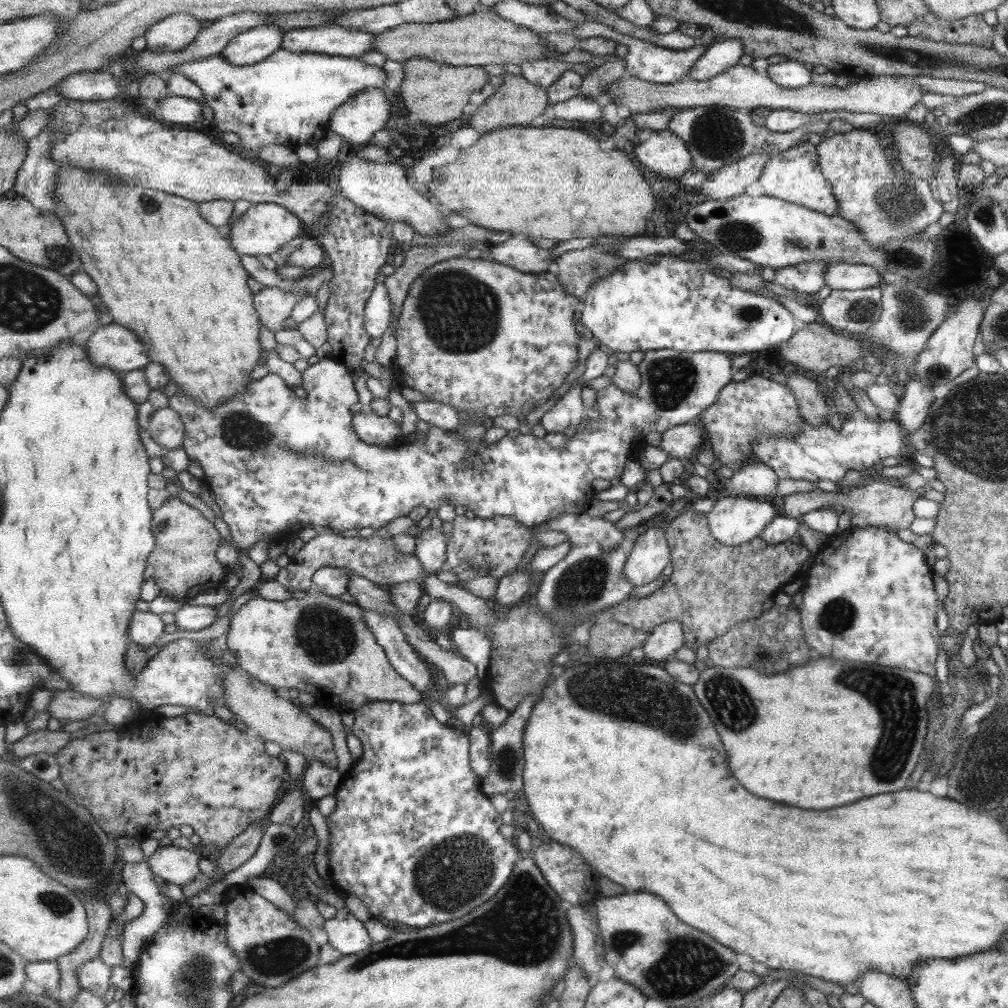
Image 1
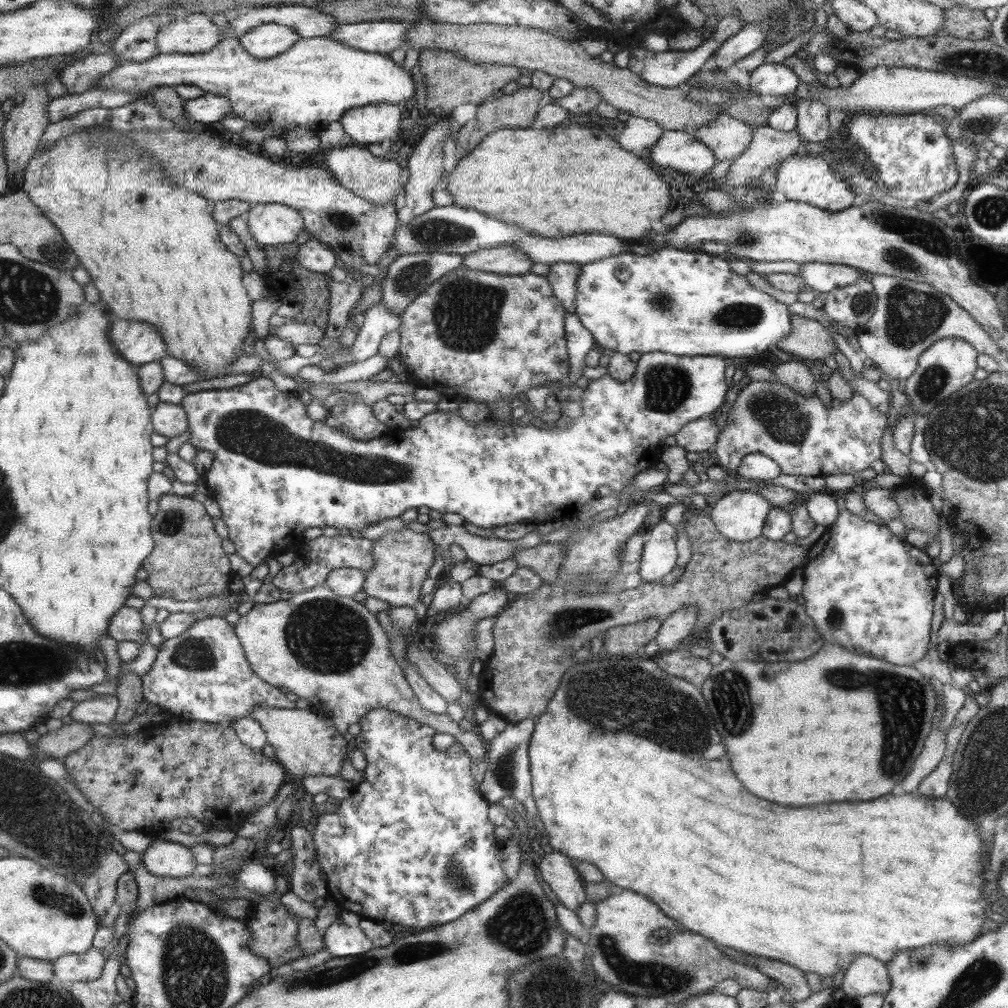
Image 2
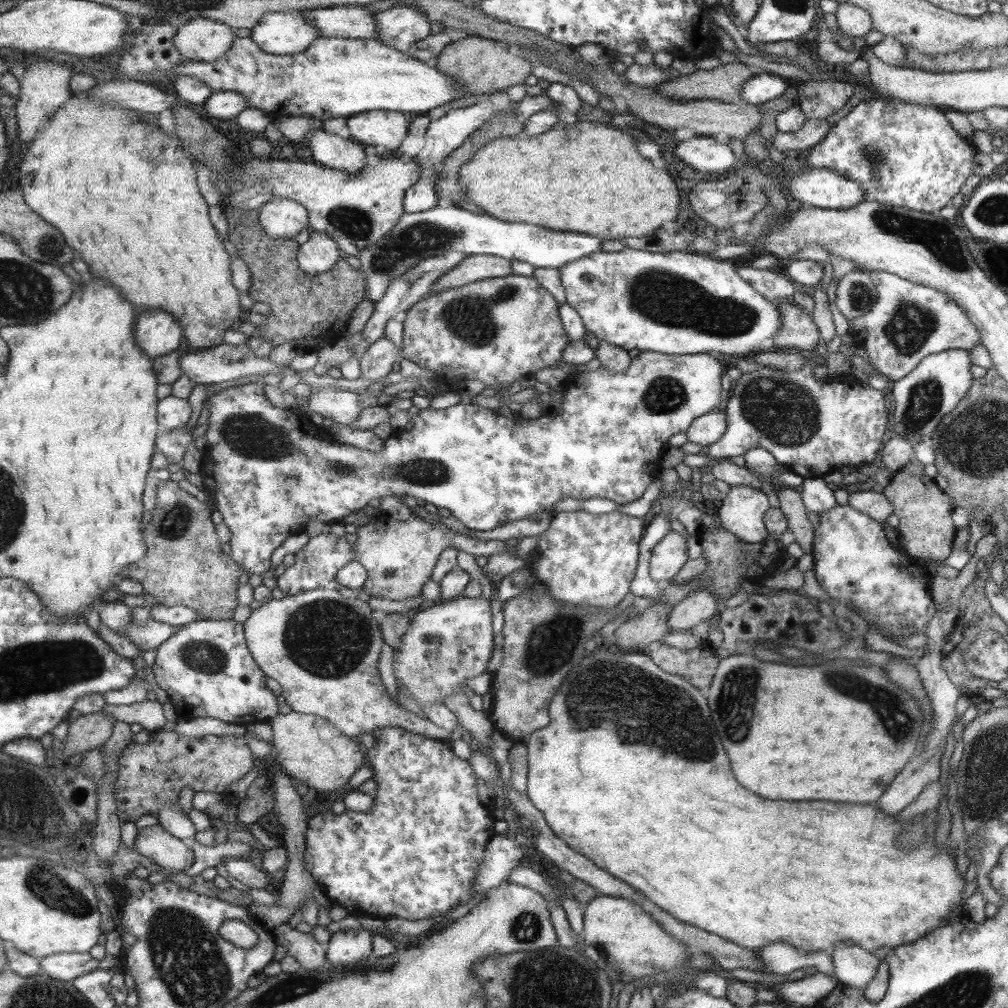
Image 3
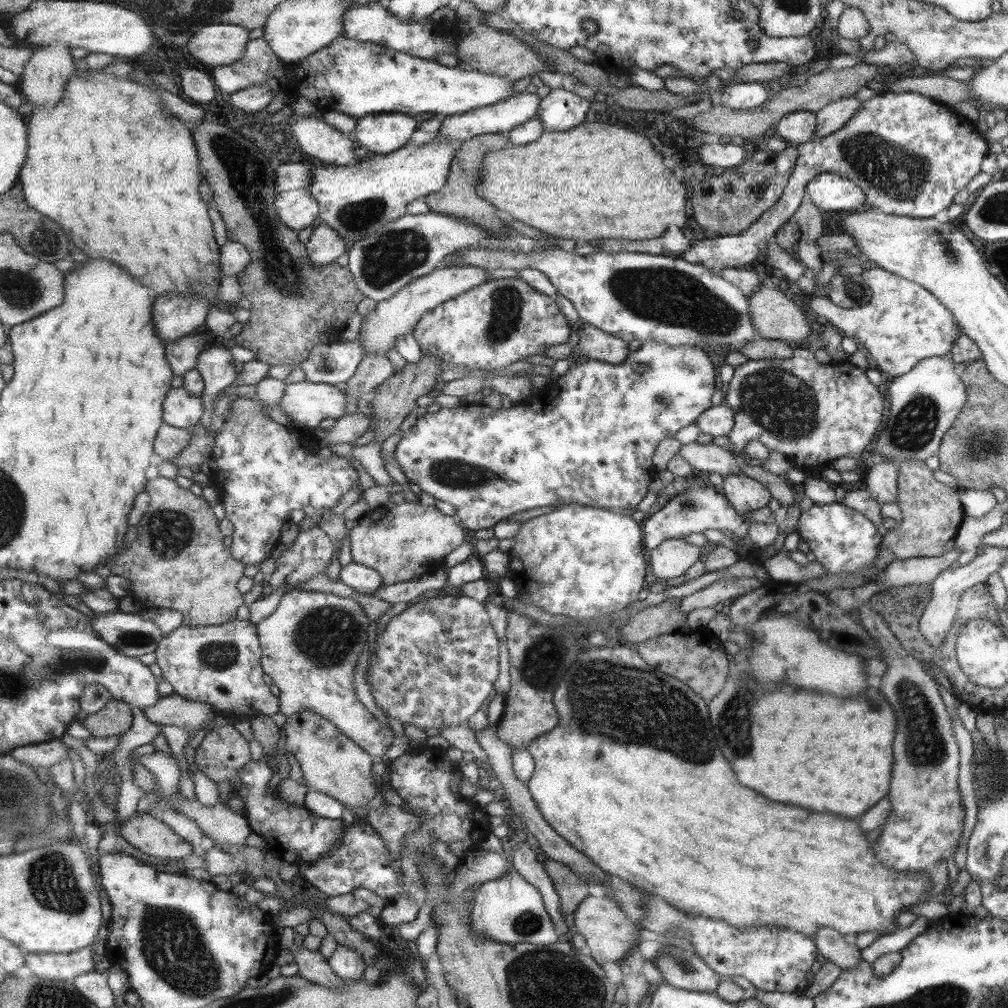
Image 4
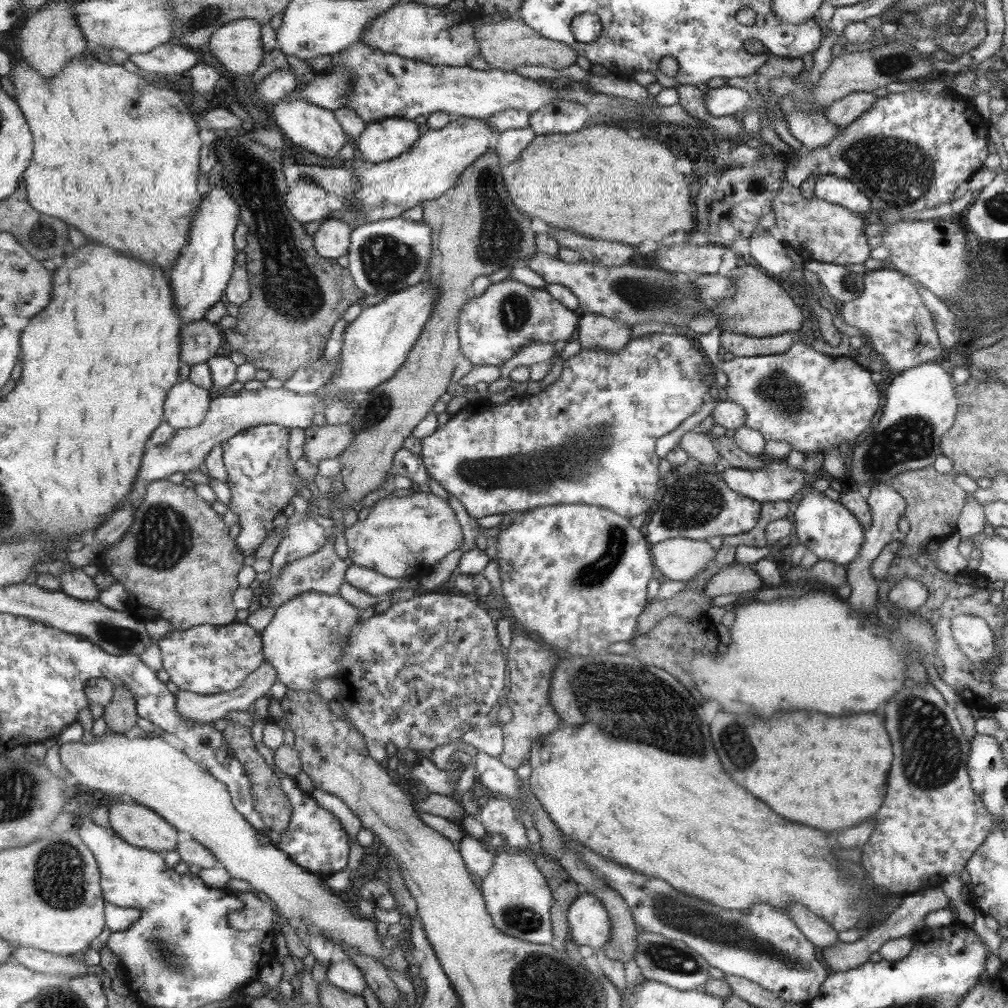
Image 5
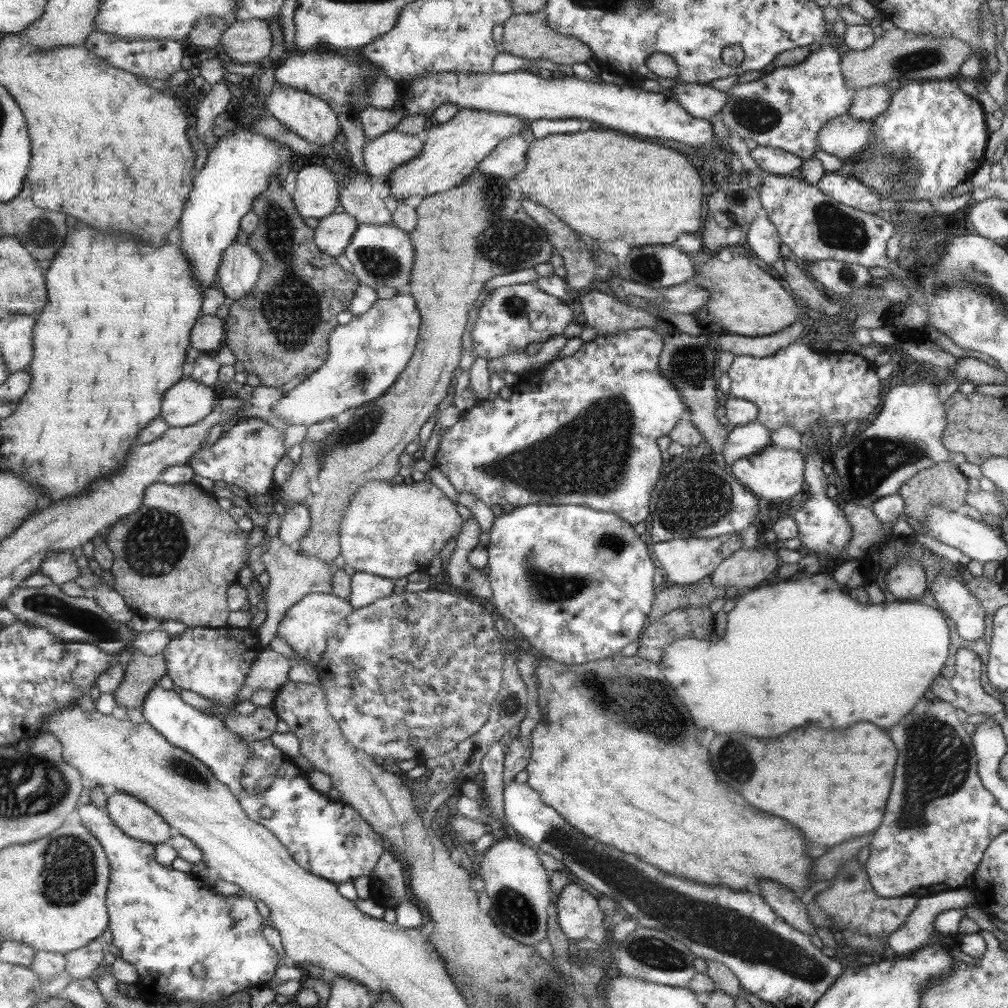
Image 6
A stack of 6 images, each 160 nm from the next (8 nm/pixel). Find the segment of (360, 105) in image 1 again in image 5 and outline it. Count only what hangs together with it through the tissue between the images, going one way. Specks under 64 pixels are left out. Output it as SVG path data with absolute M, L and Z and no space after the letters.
M389 117L366 124L354 142L364 162L379 164L410 150L419 138L417 126L406 118Z

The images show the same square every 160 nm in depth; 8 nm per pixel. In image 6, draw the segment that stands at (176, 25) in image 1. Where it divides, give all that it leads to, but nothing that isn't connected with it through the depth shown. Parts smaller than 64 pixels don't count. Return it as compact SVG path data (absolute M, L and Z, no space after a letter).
M252 18L244 21L232 21L230 27L223 33L221 43L222 45L219 52L227 59L233 58L233 60L236 60L239 64L253 64L253 62L258 62L264 65L268 63L269 56L274 48L274 36L267 20Z

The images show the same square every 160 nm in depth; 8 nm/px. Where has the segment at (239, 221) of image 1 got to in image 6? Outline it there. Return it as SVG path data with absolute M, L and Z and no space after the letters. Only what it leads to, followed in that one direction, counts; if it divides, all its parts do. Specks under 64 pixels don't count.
M304 166L298 173L296 179L296 189L291 194L294 198L298 211L303 218L322 219L330 217L340 210L340 192L339 182L335 180L335 174L325 168L325 166Z

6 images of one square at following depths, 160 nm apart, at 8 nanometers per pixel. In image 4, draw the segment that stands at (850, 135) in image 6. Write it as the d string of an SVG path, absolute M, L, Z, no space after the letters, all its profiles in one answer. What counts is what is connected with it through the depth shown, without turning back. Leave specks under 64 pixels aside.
M795 111L780 119L771 134L796 146L811 140L815 126L817 120L814 113Z

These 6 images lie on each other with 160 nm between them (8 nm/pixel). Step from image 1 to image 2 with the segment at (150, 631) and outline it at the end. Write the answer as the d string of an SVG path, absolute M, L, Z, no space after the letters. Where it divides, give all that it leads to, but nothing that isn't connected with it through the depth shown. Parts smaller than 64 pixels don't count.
M123 607L114 616L110 624L110 636L117 642L132 640L133 642L143 642L147 640L145 630L145 618L141 616L139 609L132 607Z

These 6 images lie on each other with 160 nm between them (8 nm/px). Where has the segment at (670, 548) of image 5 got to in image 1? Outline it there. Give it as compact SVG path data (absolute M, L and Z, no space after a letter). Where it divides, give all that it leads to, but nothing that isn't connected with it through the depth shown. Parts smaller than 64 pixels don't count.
M651 528L641 531L623 563L623 576L633 587L649 584L660 576L670 562L670 547L664 530Z

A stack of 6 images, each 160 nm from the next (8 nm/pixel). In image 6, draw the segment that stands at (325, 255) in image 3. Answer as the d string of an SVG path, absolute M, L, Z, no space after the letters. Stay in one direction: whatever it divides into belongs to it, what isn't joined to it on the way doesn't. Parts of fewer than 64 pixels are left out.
M340 209L330 217L319 220L319 225L315 228L316 243L323 252L337 258L337 256L343 255L347 250L359 225L360 222L356 218Z

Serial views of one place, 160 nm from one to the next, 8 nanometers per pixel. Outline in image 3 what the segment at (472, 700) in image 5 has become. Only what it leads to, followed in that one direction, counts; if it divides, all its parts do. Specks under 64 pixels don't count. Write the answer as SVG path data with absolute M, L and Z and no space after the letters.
M463 597L447 601L438 601L429 608L420 609L412 616L407 634L403 637L400 648L395 648L393 672L395 680L406 687L406 694L410 694L420 709L433 703L444 704L444 698L453 691L467 692L465 680L476 677L485 672L487 661L491 656L493 640L491 640L491 606L489 598Z

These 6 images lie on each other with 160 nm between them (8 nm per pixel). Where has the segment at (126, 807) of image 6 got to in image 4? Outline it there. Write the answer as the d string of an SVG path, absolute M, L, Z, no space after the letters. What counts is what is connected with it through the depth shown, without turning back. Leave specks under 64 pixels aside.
M149 812L121 821L121 835L147 855L161 859L194 860L194 846Z

